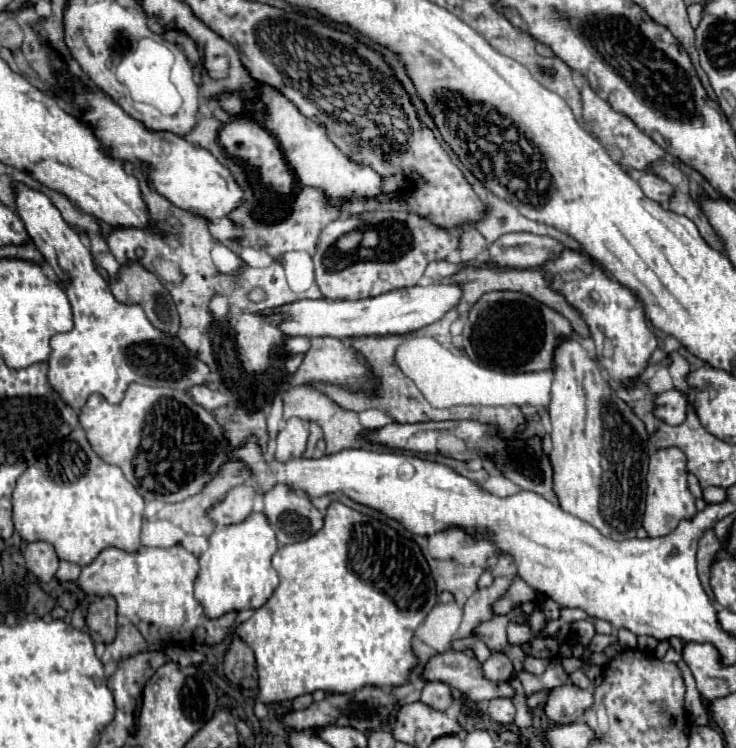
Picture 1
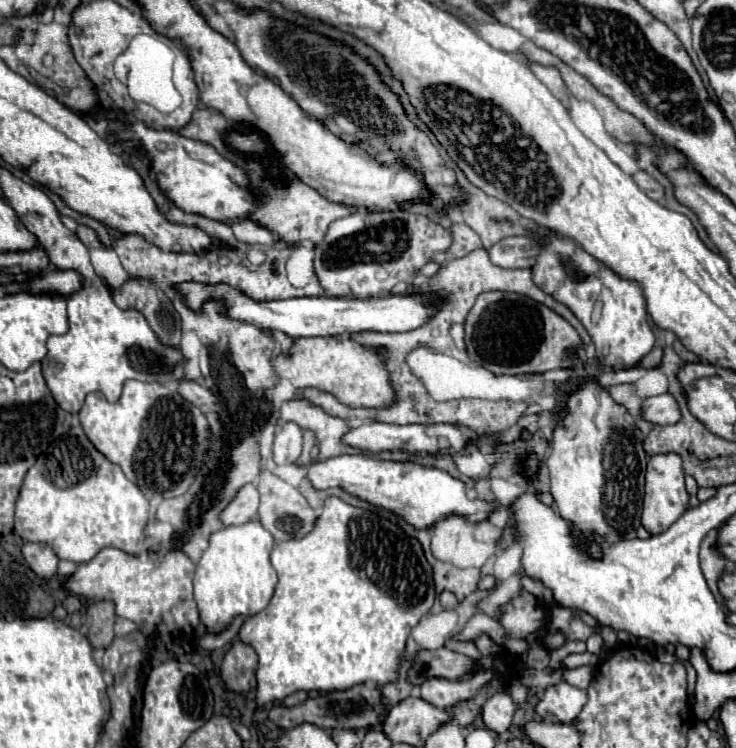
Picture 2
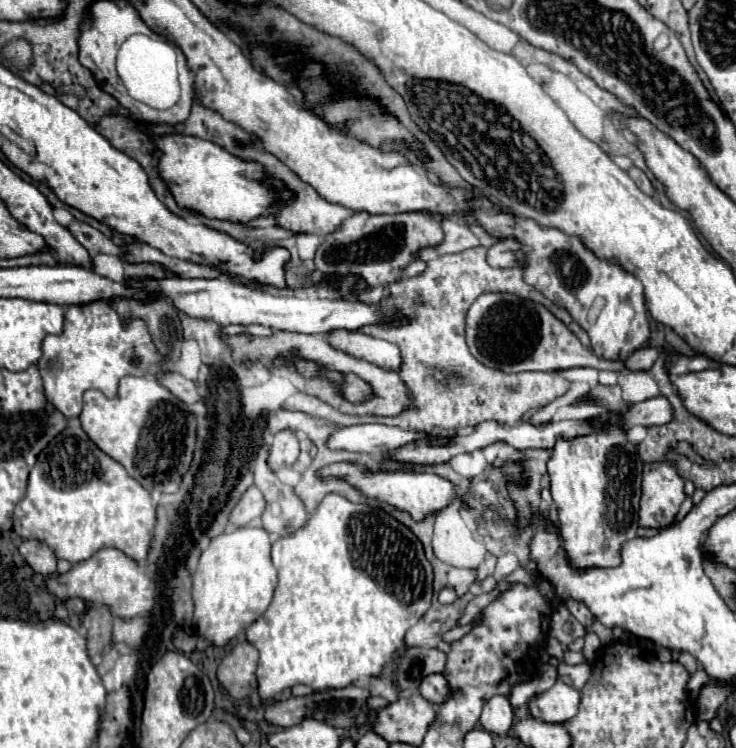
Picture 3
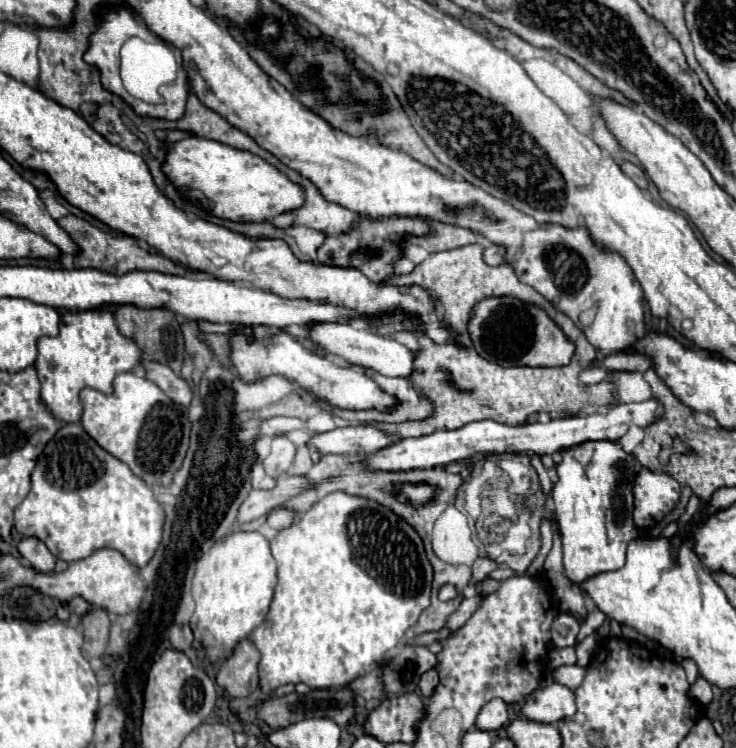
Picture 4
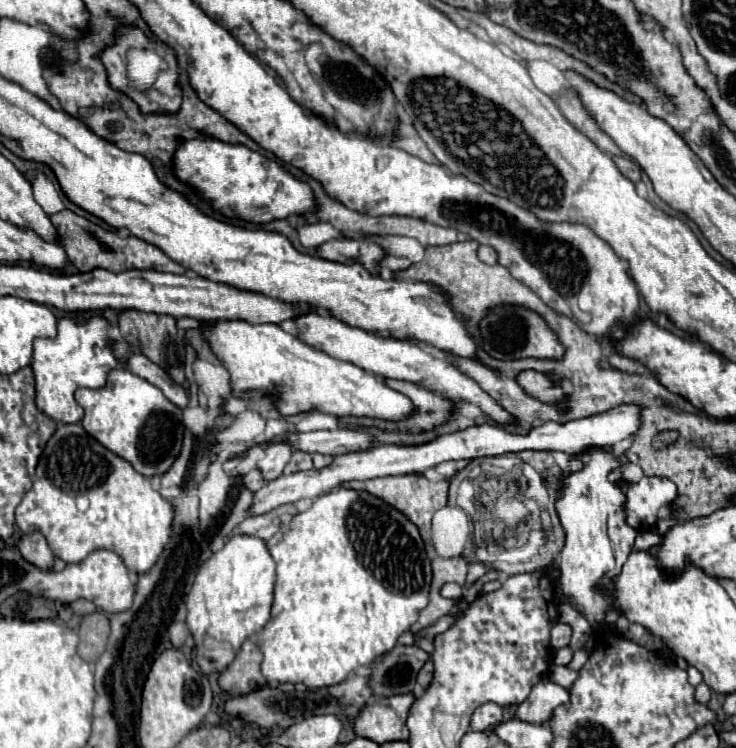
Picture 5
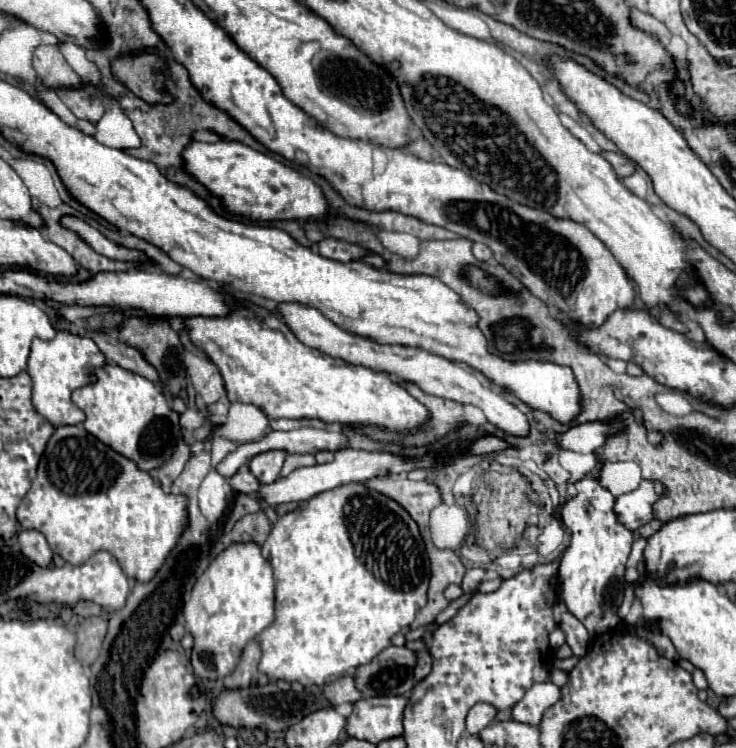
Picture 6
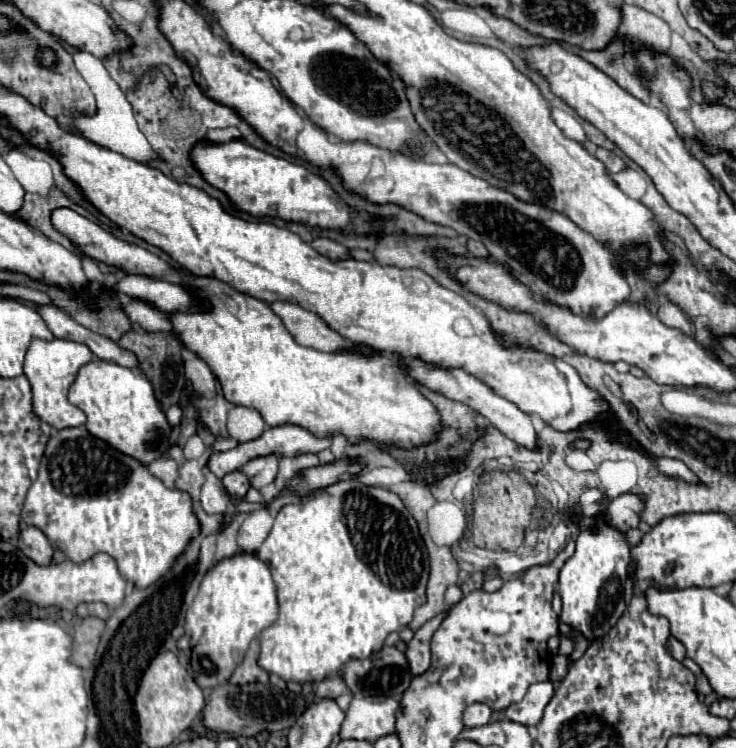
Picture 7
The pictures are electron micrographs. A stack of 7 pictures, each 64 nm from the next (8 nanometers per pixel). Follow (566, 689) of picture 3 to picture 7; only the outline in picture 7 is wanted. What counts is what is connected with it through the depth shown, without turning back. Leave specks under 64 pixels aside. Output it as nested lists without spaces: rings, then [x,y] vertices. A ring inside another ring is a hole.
[[[552,682],[532,684],[532,688],[528,688],[526,696],[520,702],[506,708],[506,716],[514,722],[520,722],[526,726],[536,726],[542,720],[542,712],[546,708],[546,704],[552,700],[552,696],[554,696]]]

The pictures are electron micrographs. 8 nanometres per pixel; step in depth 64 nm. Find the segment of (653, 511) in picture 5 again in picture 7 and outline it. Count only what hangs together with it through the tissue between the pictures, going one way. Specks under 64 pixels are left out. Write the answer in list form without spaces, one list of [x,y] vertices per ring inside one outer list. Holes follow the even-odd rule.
[[[622,494],[608,504],[608,516],[612,516],[612,524],[616,528],[638,528],[642,522],[642,512],[646,508],[646,498],[642,494]]]

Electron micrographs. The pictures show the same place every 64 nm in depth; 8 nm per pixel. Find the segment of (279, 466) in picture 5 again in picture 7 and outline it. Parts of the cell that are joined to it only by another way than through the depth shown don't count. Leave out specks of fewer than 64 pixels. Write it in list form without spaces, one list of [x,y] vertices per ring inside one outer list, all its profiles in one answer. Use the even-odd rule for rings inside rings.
[[[276,454],[260,456],[260,458],[254,458],[248,464],[244,464],[242,472],[252,480],[252,486],[260,490],[262,486],[268,486],[274,482],[274,478],[278,474],[278,462],[280,462],[280,456],[276,456]]]

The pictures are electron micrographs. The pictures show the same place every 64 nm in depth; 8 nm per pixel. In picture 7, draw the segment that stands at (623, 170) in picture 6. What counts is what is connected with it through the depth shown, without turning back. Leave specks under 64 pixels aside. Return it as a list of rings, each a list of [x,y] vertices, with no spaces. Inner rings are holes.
[[[604,148],[596,150],[596,158],[606,164],[606,168],[610,170],[610,174],[618,174],[618,172],[622,172],[626,168],[626,162],[620,156],[616,156],[614,152],[604,150]]]

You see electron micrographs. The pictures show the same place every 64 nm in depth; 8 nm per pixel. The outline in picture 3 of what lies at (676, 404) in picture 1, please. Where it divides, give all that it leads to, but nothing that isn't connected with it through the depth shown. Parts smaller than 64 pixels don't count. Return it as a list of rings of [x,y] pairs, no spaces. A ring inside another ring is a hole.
[[[656,396],[638,404],[632,404],[626,416],[622,416],[624,428],[632,428],[634,424],[642,426],[658,426],[658,424],[668,424],[674,420],[674,410],[664,396]]]

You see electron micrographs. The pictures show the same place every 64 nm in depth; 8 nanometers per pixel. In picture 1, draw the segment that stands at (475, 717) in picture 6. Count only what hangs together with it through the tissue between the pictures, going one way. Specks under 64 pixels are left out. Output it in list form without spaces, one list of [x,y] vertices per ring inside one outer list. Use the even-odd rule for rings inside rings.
[[[504,698],[492,700],[488,706],[488,716],[498,724],[512,724],[516,716],[516,708],[512,700],[504,700]]]

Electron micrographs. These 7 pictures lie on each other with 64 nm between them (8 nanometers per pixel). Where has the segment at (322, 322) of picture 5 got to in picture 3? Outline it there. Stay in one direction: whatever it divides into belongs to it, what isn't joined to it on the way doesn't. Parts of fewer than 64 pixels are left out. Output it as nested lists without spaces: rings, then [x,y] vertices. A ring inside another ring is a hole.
[[[330,332],[328,342],[334,348],[344,348],[344,352],[352,352],[352,356],[368,360],[376,366],[398,370],[400,368],[400,350],[386,342],[360,332]]]

